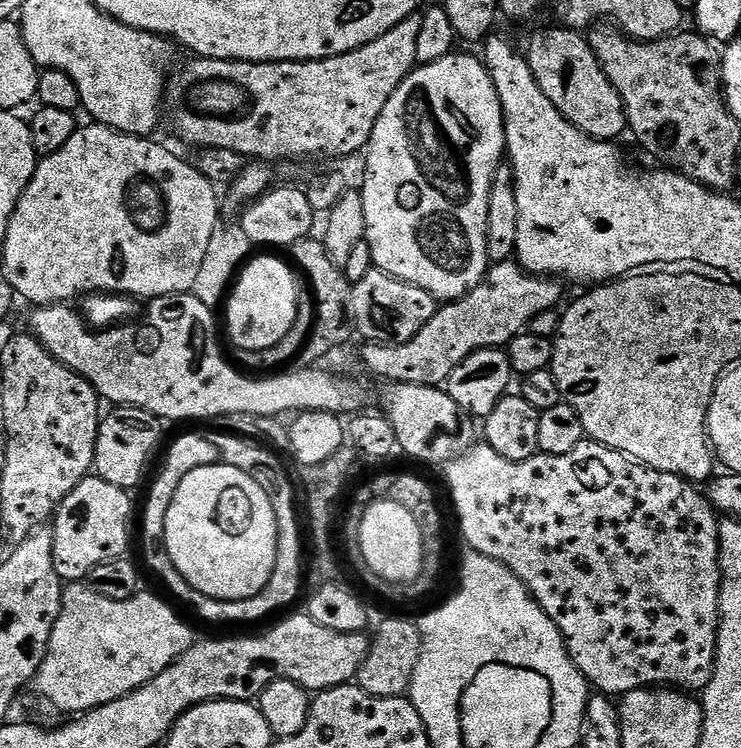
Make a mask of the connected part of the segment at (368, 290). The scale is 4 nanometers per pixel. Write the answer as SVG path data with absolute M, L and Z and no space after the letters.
M369 267L369 272L360 281L351 285L348 293L348 311L350 320L368 342L378 344L394 344L402 340L414 338L426 322L436 312L438 301L431 292L422 290L405 280L394 278L381 272L379 268Z

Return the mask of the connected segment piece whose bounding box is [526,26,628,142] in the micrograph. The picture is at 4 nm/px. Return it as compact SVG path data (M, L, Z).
M571 27L548 28L545 32L536 32L532 36L532 41L526 47L528 65L534 70L534 78L538 86L554 102L556 109L563 114L569 122L581 128L583 132L588 133L596 140L615 141L615 136L620 136L628 128L628 115L624 109L622 98L618 94L616 87L610 82L610 78L605 74L604 68L600 64L599 58L592 50L591 44L583 35L579 36L579 31Z

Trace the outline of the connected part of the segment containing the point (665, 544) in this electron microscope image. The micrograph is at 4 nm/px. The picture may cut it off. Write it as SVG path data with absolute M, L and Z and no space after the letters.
M587 438L570 450L570 454L537 454L526 462L510 462L487 442L480 442L458 459L448 461L446 471L448 492L452 495L452 504L460 519L460 532L468 543L467 547L471 551L481 552L486 558L494 558L524 583L538 606L542 606L554 626L558 626L562 638L568 643L570 658L597 693L620 698L625 692L649 686L671 686L676 690L707 688L716 664L716 630L720 627L720 525L716 509L707 495L696 489L699 487L693 481L654 470L624 452Z

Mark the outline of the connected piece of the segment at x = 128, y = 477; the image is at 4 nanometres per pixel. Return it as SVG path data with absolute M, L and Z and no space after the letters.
M116 406L111 411L109 416L107 413L100 421L94 472L106 482L110 482L110 486L133 490L132 488L139 486L140 479L148 468L148 459L151 458L152 451L160 444L162 424L153 412L144 408Z

